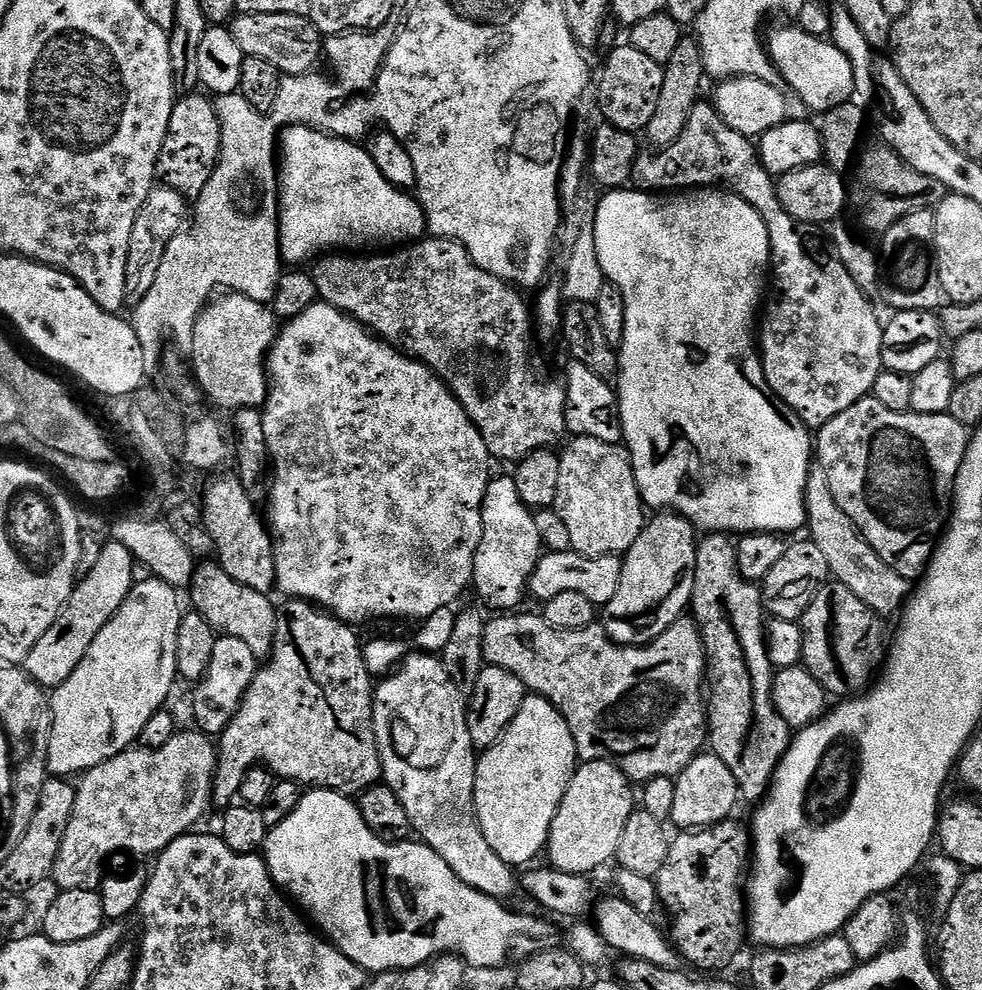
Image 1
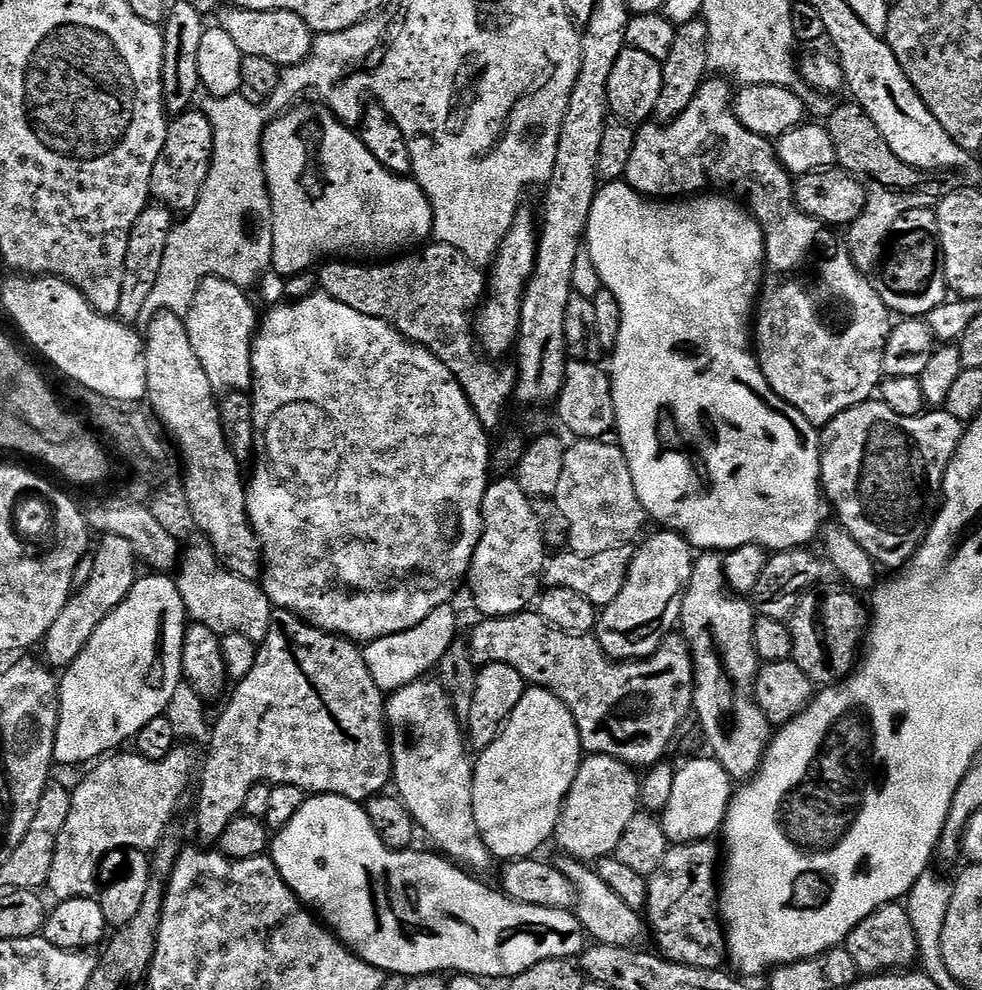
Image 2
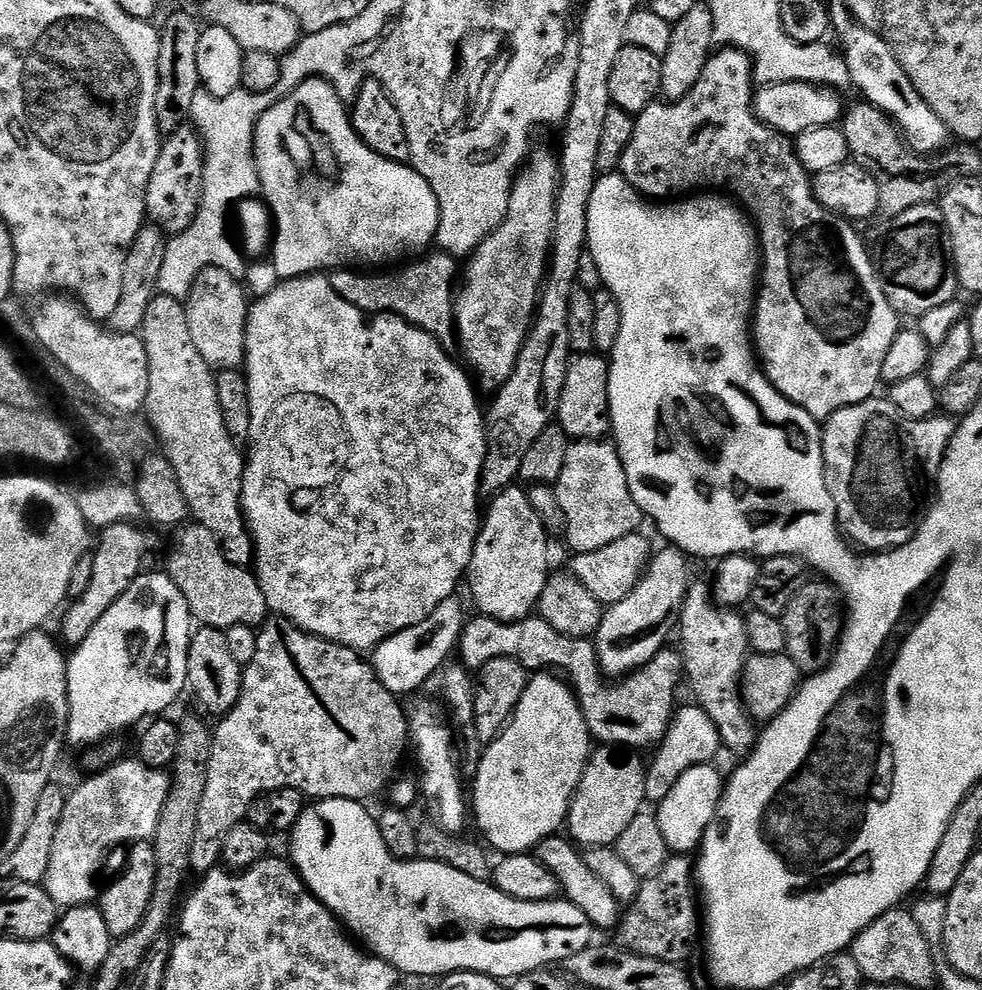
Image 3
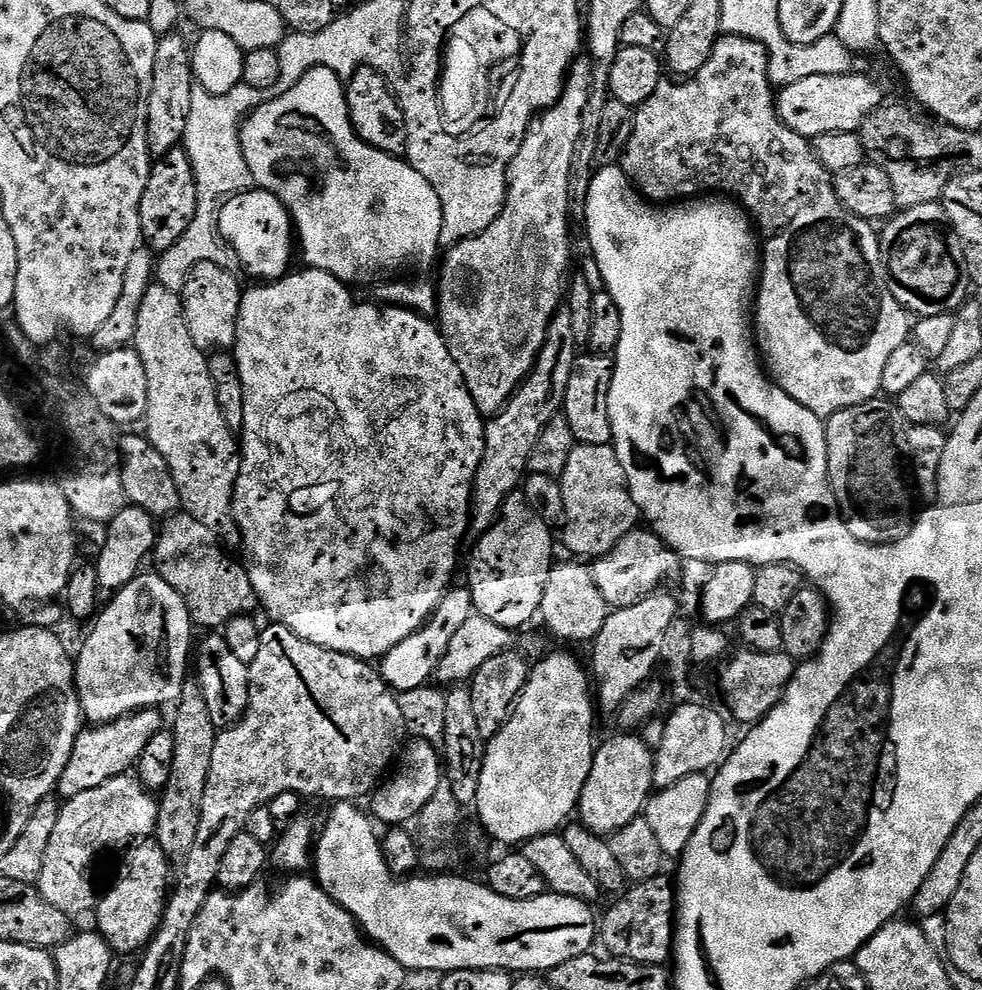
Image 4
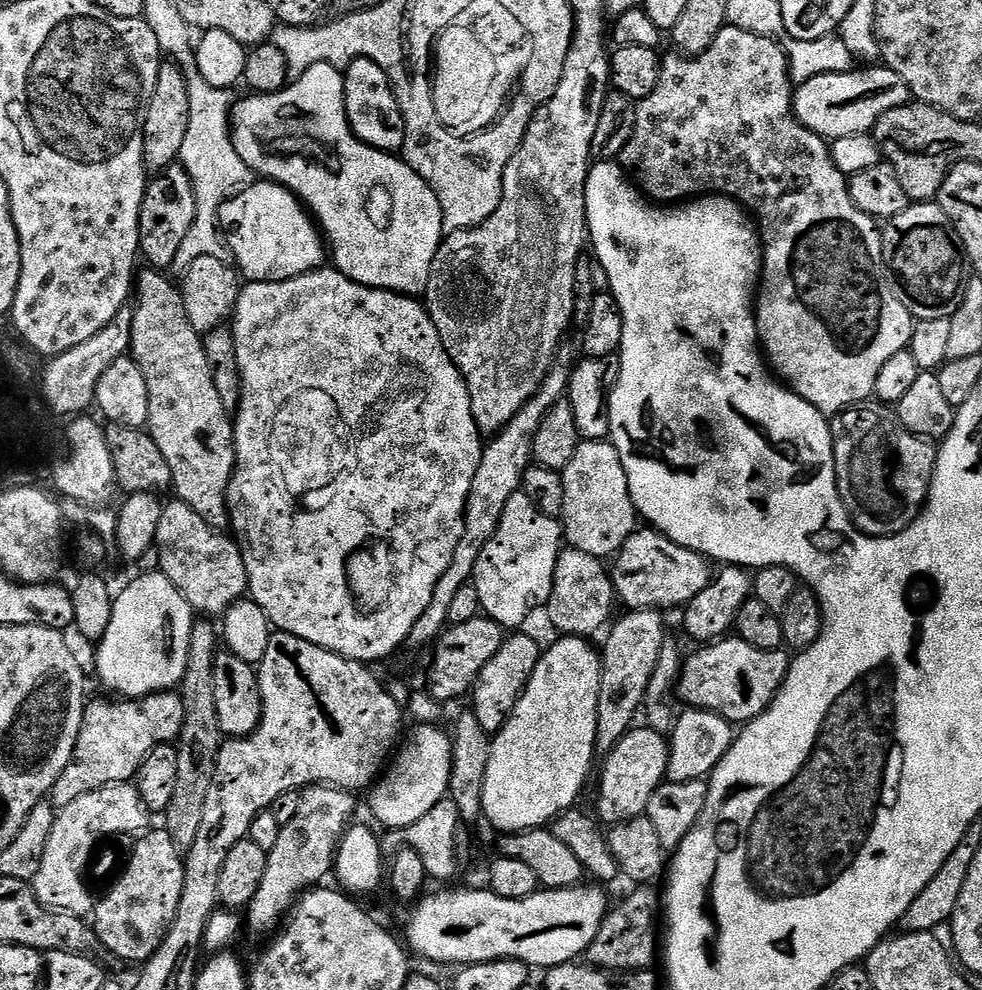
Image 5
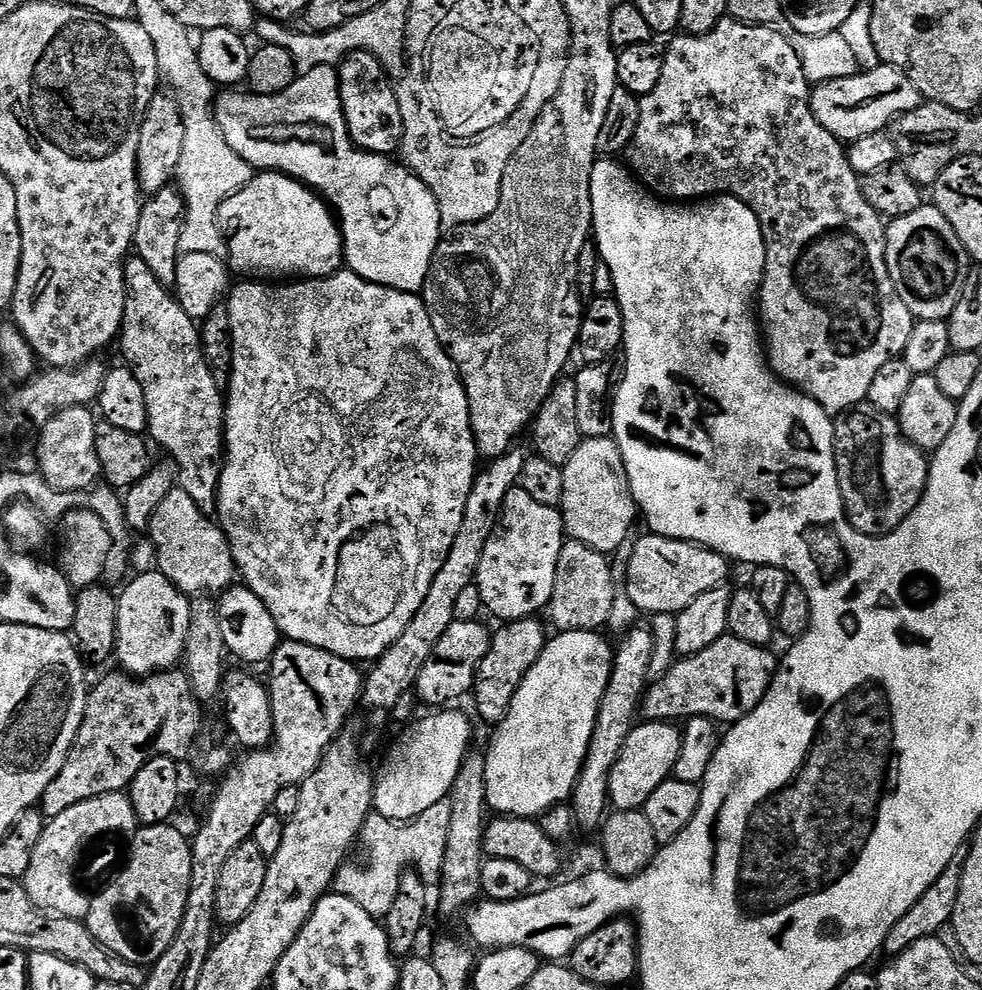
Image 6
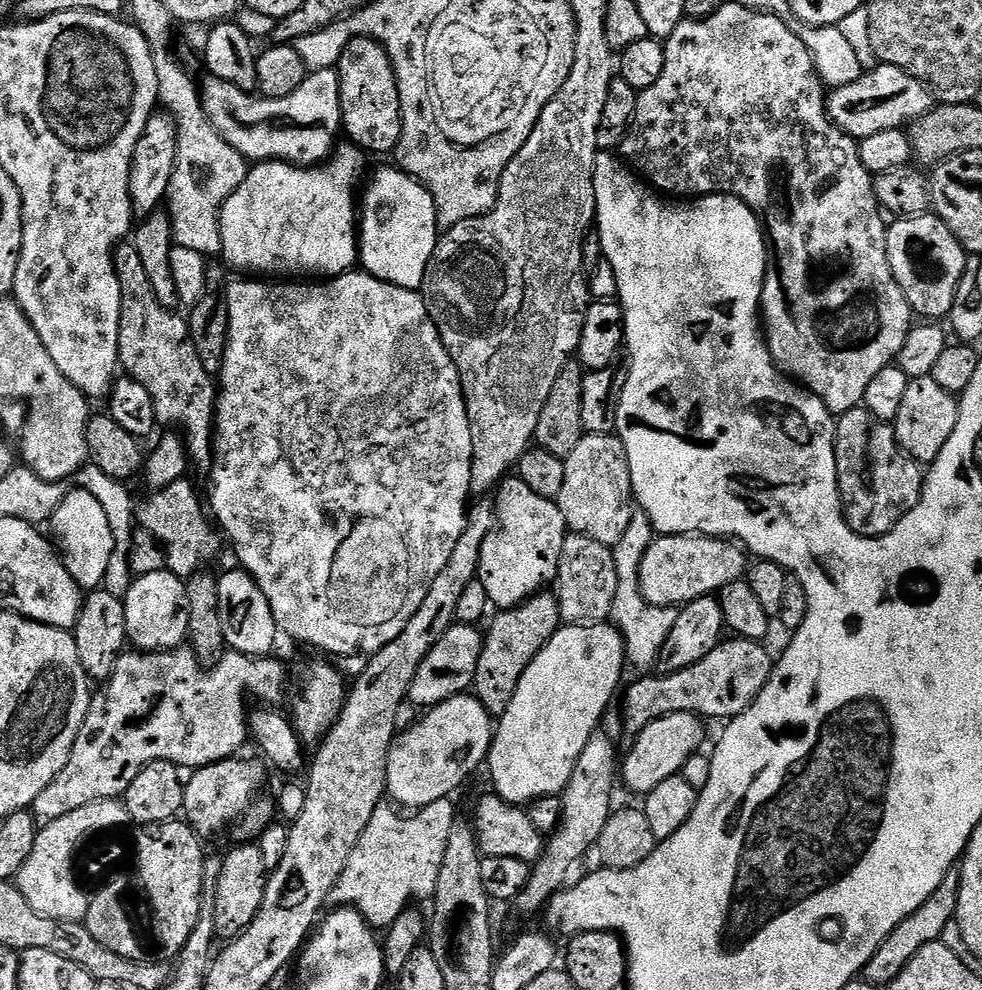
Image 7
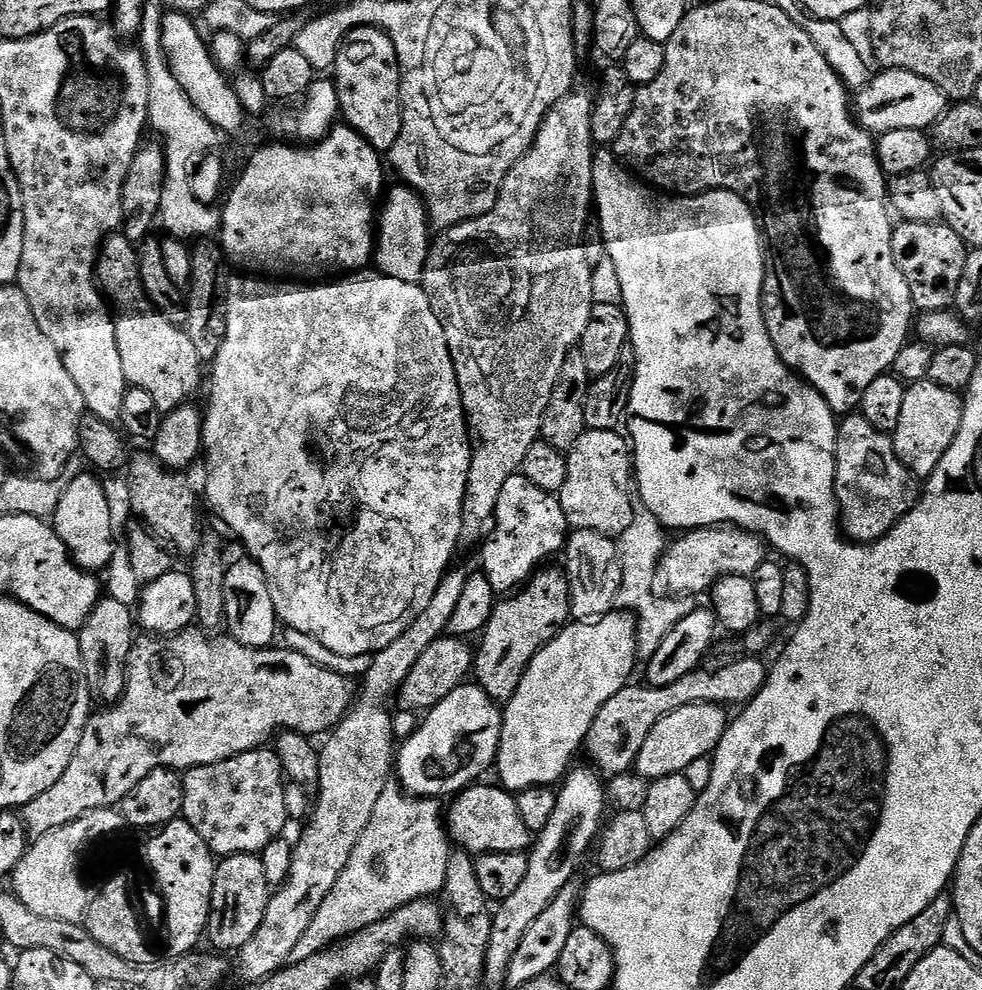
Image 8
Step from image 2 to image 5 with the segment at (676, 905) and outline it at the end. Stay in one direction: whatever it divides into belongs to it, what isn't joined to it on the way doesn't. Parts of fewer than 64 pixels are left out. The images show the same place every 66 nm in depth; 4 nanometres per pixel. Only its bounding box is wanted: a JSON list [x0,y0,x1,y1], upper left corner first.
[587,886,662,972]

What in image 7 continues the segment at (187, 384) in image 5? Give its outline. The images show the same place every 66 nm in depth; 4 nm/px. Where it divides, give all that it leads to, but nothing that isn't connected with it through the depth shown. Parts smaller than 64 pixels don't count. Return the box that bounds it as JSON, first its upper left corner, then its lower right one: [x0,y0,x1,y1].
[112,242,218,469]

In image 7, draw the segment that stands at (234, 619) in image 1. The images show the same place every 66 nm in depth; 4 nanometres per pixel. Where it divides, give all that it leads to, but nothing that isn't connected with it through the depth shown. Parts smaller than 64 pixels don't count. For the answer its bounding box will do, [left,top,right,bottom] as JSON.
[135,478,221,578]

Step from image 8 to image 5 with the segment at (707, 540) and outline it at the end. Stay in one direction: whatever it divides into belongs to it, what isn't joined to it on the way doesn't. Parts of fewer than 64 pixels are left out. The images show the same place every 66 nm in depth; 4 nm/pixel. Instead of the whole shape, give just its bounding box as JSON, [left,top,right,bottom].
[610,530,714,610]

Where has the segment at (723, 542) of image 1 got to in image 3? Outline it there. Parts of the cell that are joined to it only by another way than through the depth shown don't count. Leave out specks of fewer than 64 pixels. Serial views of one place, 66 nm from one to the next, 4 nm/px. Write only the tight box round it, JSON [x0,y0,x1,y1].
[678,583,758,754]

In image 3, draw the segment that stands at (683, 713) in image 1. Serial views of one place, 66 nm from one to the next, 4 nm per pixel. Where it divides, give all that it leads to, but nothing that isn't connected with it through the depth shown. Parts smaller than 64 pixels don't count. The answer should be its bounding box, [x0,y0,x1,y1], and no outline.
[458,614,685,750]

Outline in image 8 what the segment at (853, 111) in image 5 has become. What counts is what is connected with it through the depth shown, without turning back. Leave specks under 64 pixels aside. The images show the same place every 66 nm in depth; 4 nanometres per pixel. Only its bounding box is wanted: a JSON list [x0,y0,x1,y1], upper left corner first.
[854,68,950,134]

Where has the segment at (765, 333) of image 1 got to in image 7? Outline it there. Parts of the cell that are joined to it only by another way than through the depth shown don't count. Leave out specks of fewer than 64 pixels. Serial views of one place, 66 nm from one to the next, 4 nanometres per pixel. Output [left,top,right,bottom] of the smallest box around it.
[619,2,914,414]

